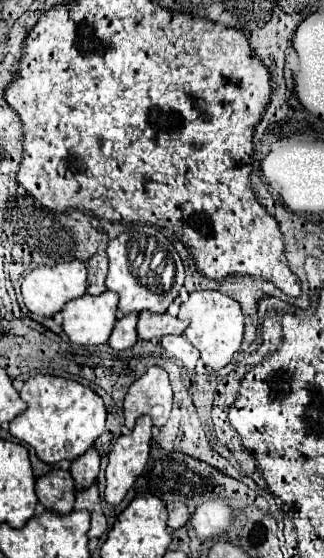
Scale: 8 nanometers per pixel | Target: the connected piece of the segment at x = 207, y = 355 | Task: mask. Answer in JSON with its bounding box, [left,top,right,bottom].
[179,290,243,370]

